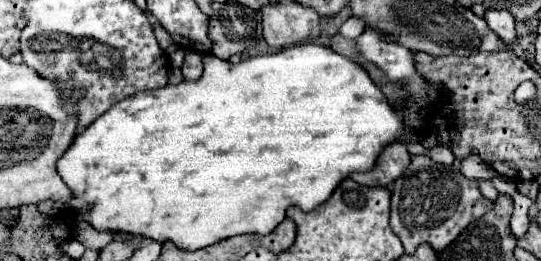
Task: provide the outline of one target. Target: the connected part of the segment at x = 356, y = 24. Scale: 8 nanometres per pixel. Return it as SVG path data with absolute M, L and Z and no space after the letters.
M349 17L343 25L341 25L341 29L339 29L339 33L345 37L345 39L355 39L355 37L359 37L361 33L363 33L363 21L361 19L357 19L357 17Z

